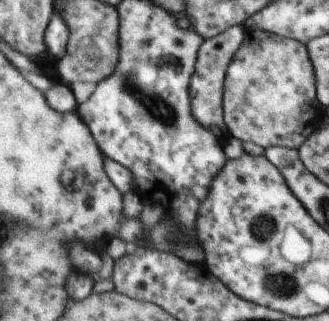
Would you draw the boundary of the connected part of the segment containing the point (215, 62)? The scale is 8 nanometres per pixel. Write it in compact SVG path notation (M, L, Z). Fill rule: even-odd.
M234 25L224 30L224 32L207 38L197 53L196 68L193 70L192 80L190 80L188 86L189 98L191 99L189 110L193 119L202 128L211 131L222 148L226 144L226 140L232 138L229 130L224 128L224 122L222 122L223 104L220 104L222 80L225 80L226 66L229 66L229 62L236 55L236 50L238 50L241 42L245 40L245 36L242 26Z

